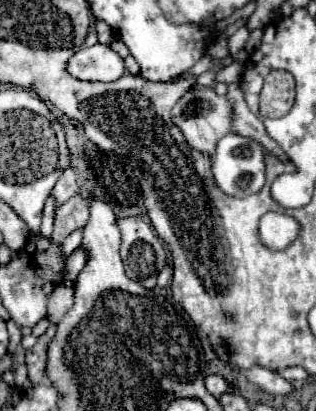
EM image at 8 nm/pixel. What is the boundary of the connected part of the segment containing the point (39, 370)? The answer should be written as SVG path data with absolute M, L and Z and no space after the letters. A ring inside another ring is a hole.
M51 325L51 327L37 339L35 347L25 353L25 357L27 357L27 369L29 369L29 381L31 381L33 385L37 385L37 383L43 379L43 375L45 375L47 345L51 343L51 339L53 339L53 335L55 335L55 329L57 329L57 327Z

